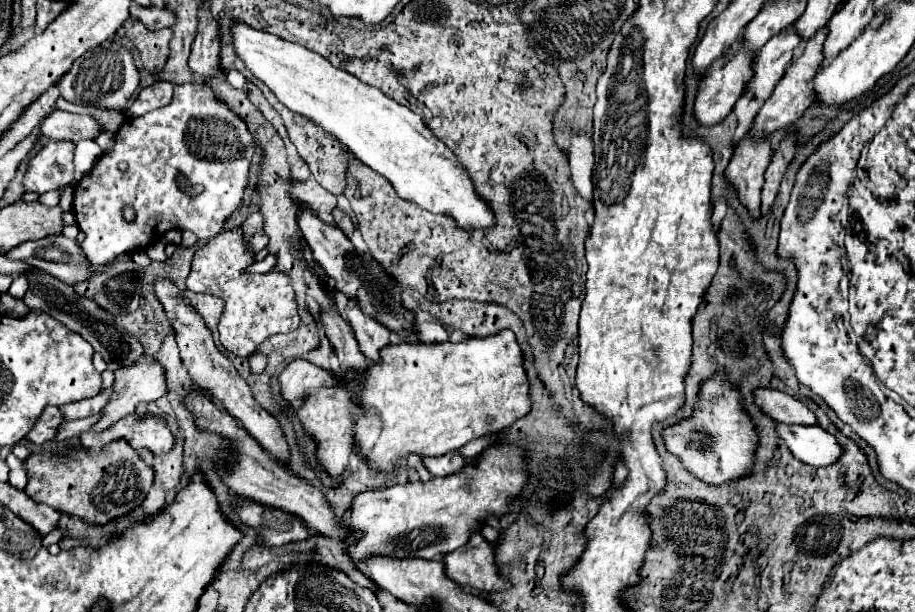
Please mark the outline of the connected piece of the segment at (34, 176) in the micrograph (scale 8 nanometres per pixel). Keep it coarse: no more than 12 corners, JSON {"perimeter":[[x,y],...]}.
{"perimeter":[[49,142],[29,160],[27,192],[73,184],[75,144]]}

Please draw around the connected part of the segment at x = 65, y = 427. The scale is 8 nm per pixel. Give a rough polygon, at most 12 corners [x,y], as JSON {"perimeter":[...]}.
{"perimeter":[[101,413],[83,419],[64,421],[55,441],[77,437],[101,417]]}

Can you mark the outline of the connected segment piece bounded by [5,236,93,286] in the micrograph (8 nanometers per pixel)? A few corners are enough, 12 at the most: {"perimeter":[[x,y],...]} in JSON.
{"perimeter":[[77,240],[21,244],[5,254],[75,286],[93,274]]}

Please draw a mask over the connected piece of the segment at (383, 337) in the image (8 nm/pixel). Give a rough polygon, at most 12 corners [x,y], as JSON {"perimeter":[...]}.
{"perimeter":[[349,300],[345,318],[361,352],[379,362],[389,344],[385,326]]}

